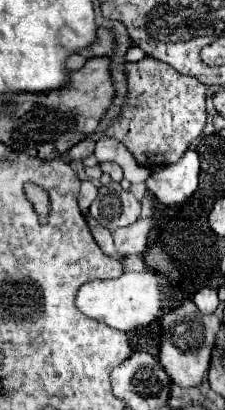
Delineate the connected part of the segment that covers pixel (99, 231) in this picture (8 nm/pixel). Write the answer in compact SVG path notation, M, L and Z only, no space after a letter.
M89 211L85 213L85 219L87 219L87 223L89 223L89 229L91 229L95 241L101 245L101 249L103 249L107 255L111 255L111 257L123 261L123 257L117 257L115 251L113 251L113 237L111 237L111 231L105 229L103 225L99 225L99 221L95 221L95 219L89 215Z

